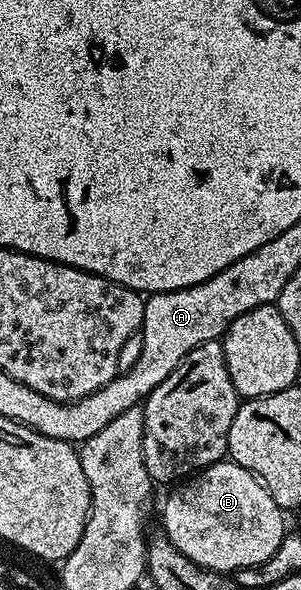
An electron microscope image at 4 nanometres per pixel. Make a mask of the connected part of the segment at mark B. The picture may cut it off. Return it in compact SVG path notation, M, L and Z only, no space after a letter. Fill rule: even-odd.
M225 460L205 466L173 490L162 510L163 533L183 555L200 567L216 573L232 574L232 571L242 568L261 567L272 555L279 553L284 538L284 512L274 503L265 486L237 462Z

